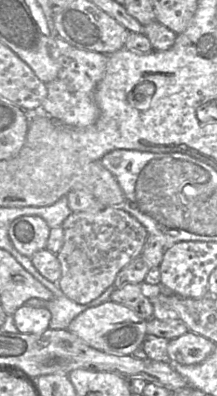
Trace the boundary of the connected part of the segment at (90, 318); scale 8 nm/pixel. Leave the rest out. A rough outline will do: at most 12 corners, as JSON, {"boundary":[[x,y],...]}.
{"boundary":[[109,300],[67,330],[92,348],[126,356],[141,348],[146,322]]}

